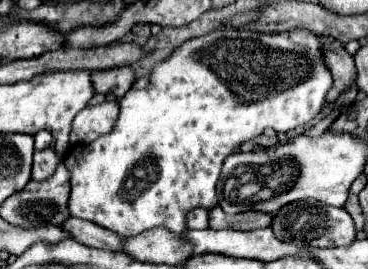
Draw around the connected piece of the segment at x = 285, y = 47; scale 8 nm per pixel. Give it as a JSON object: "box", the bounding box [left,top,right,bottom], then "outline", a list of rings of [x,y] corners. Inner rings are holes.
{"box":[65,28,333,238],"outline":[[[219,28],[213,30],[201,38],[191,38],[187,42],[183,42],[179,48],[175,48],[171,52],[171,56],[167,56],[165,60],[157,62],[151,72],[149,72],[149,86],[145,90],[129,90],[123,100],[119,102],[121,110],[119,110],[119,118],[113,126],[111,132],[99,136],[97,140],[93,140],[91,144],[75,144],[67,150],[65,154],[65,166],[71,172],[71,198],[69,198],[69,212],[75,218],[81,220],[89,220],[95,222],[123,238],[129,236],[137,236],[145,230],[151,228],[165,228],[175,236],[181,236],[187,230],[187,212],[191,212],[193,208],[201,206],[201,208],[215,208],[219,204],[217,200],[217,180],[221,174],[221,166],[223,160],[233,154],[235,148],[239,148],[243,142],[257,138],[259,134],[263,134],[265,128],[275,130],[277,134],[285,134],[297,126],[303,126],[307,122],[311,122],[327,104],[327,92],[333,86],[333,76],[329,72],[329,68],[325,66],[323,60],[323,42],[319,34],[313,34],[305,28],[293,28],[287,32],[277,32],[277,34],[257,34],[251,30],[239,30],[239,28]]]}

